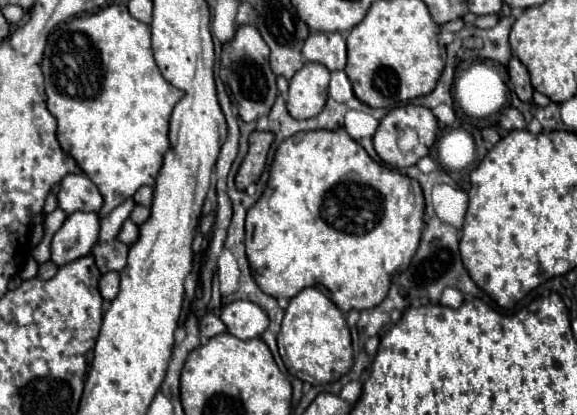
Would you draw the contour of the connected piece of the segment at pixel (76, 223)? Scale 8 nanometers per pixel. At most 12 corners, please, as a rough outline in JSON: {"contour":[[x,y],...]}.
{"contour":[[71,213],[53,235],[61,267],[91,253],[99,215]]}

